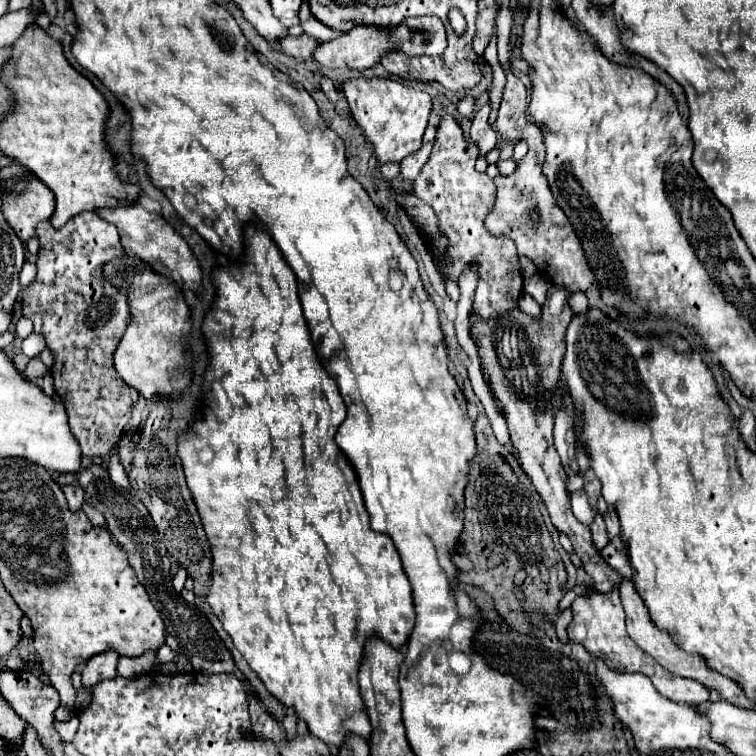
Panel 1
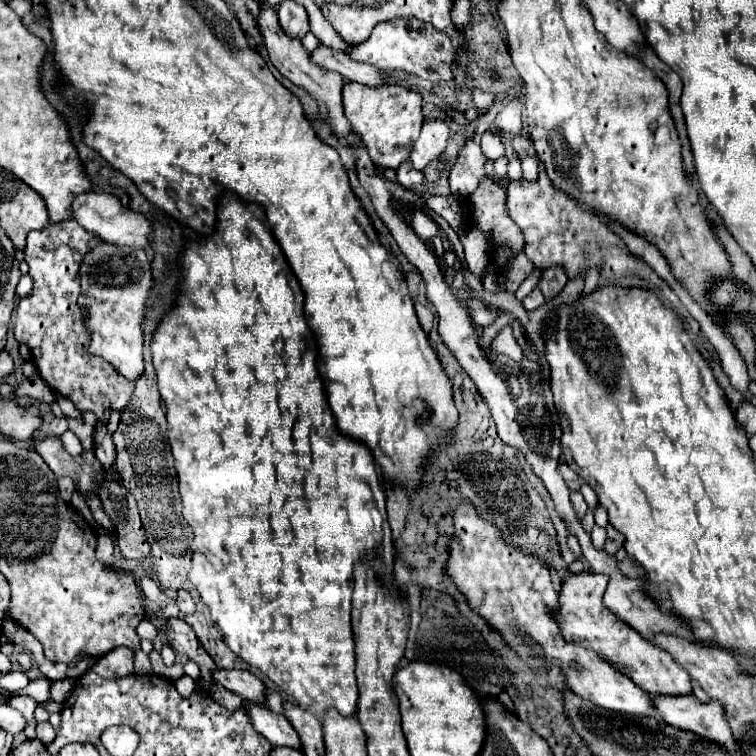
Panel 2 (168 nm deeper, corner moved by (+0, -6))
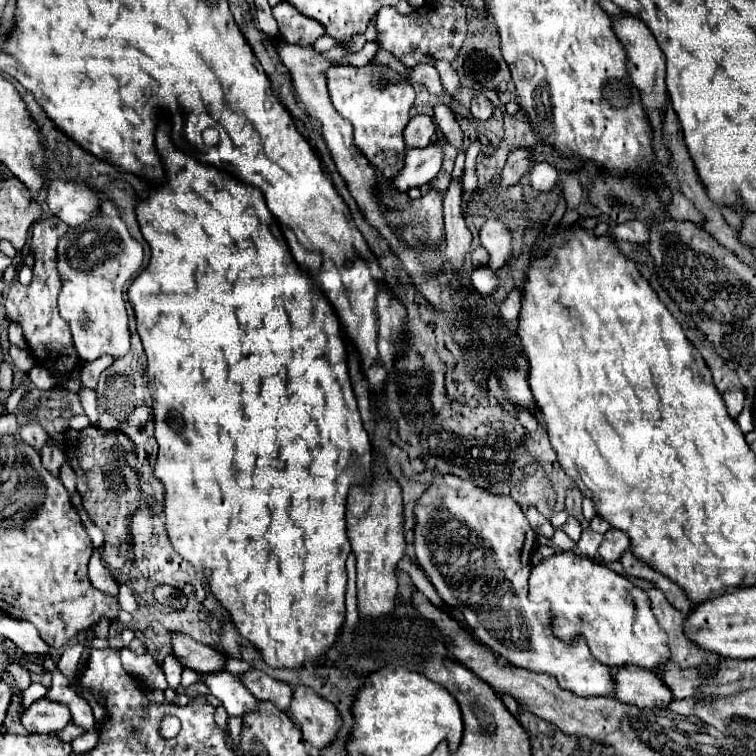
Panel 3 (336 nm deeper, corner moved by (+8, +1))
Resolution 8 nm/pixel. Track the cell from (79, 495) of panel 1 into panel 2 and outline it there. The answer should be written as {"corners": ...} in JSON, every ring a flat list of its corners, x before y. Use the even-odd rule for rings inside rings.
{"corners":[[65,476,65,478,59,478,59,492,61,492,61,498,65,500,65,502,71,502,71,492,75,490,75,484,73,484,73,480,69,478,69,476]]}

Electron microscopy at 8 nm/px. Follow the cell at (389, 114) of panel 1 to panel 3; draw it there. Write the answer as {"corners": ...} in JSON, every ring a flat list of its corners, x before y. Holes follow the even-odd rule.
{"corners":[[331,67,327,69,327,85,331,103,337,113,351,121,355,129,355,145,363,153,373,167,377,167,387,179,391,179,401,167,405,159,405,143,403,129,409,121,409,111,413,107,415,89,403,81,403,77,389,67]]}

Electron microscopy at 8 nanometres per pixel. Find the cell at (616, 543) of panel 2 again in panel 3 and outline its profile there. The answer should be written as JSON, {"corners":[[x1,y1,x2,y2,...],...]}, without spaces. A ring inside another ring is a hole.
{"corners":[[611,527,603,535,603,545,599,547,599,555,603,557,603,561,619,561,621,553,627,549,629,549,629,537,623,531]]}

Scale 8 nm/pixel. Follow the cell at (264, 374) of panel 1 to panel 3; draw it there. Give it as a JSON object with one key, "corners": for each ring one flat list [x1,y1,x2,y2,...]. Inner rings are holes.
{"corners":[[159,125,155,133,155,143,167,171,167,183,153,187,151,197,137,203,137,219,141,233,151,247,151,261,131,283,129,299,135,309,137,333,147,355,147,379,153,397,151,407,155,413,155,439,159,443,155,477,159,477,165,485,169,539,185,561,203,571,211,593,217,603,227,609,239,635,261,651,263,661,271,669,299,671,305,667,319,667,345,623,345,561,349,555,349,541,345,537,345,499,355,485,363,487,371,483,371,445,349,379,345,341,341,337,333,307,321,293,317,293,311,277,307,277,307,273,293,261,285,237,265,205,263,193,253,185,245,185,229,173,223,173,213,165,199,163,191,155,175,149,167,131,169,125]]}

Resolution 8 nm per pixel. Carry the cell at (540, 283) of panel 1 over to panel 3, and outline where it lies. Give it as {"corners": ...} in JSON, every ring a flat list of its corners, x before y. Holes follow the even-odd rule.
{"corners":[[513,287,513,291,501,303,501,315,507,323,513,323,517,321,519,311,521,311,521,289]]}

